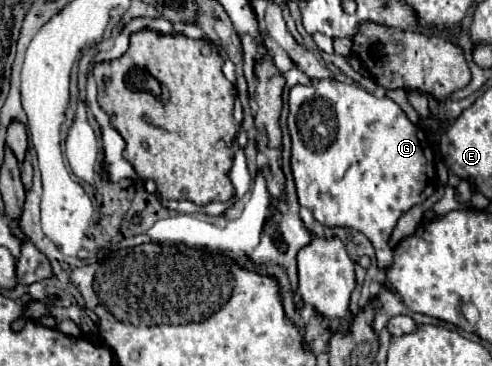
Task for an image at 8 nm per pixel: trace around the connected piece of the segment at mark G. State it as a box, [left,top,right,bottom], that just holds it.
[289,79,437,271]

